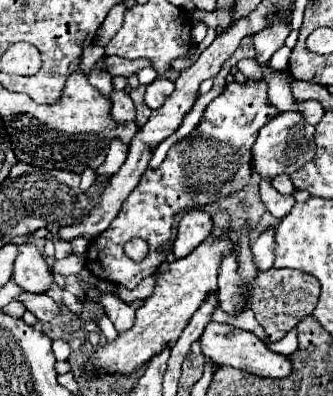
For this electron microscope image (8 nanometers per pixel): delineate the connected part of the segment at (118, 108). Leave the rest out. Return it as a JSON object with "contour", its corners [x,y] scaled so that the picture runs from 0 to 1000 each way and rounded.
{"contour":[[[336,227],[330,247],[336,247],[336,293],[354,308],[402,308],[408,283],[402,283],[396,253],[384,247],[384,232],[378,227]]]}

